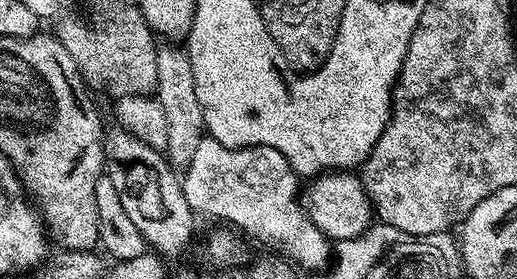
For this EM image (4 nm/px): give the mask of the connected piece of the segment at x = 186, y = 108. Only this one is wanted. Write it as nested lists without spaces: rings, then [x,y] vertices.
[[[180,45],[164,46],[156,52],[158,81],[154,95],[160,100],[166,115],[166,158],[173,168],[183,169],[188,166],[190,157],[194,157],[194,149],[198,149],[200,140],[205,138],[206,128],[202,105],[198,105],[198,93],[194,93],[194,75],[190,69],[187,50]]]

